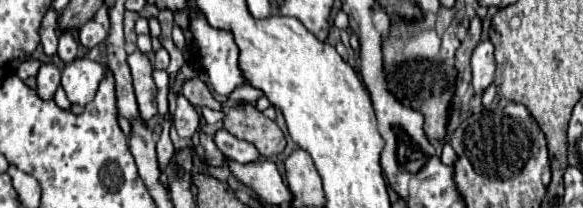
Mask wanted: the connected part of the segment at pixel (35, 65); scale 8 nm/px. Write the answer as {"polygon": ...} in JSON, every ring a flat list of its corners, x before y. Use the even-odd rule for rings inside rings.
{"polygon":[[25,61,21,63,21,69,17,69,17,75,21,79,27,79,27,77,35,77,37,75,37,69,39,69,39,61]]}

